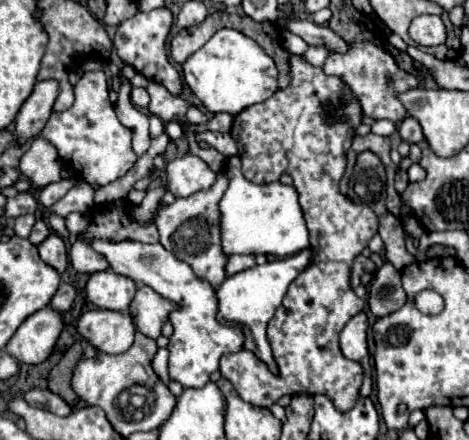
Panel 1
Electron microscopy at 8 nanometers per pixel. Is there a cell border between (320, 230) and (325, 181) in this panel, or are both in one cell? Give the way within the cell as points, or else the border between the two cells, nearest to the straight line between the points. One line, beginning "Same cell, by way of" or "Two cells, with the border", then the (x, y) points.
Same cell, by way of (323, 223), (330, 206)

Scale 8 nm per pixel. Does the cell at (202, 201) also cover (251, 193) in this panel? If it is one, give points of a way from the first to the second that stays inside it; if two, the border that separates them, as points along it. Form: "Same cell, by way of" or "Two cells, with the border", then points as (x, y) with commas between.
Two cells, with the border (222, 171), (227, 175), (228, 186), (218, 203), (220, 214), (219, 230), (222, 251), (228, 257)

